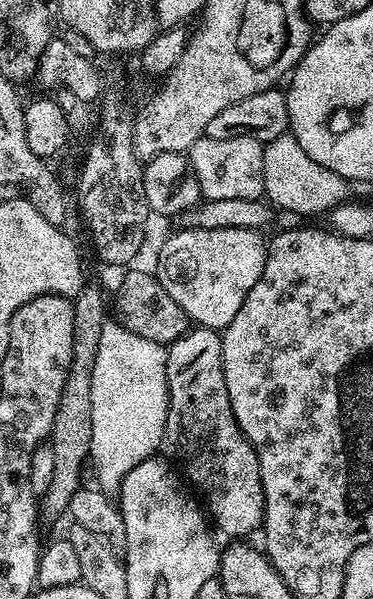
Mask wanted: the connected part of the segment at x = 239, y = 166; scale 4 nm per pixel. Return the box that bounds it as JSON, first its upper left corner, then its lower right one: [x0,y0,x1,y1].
[189,135,265,201]

